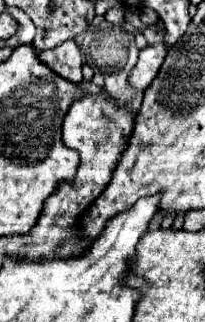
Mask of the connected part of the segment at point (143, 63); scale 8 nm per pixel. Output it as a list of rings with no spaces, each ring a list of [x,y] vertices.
[[[155,43],[155,45],[149,45],[149,47],[141,49],[139,51],[139,61],[129,75],[131,87],[135,87],[139,91],[145,91],[149,87],[149,83],[155,79],[165,55],[167,55],[167,47],[163,43]]]

